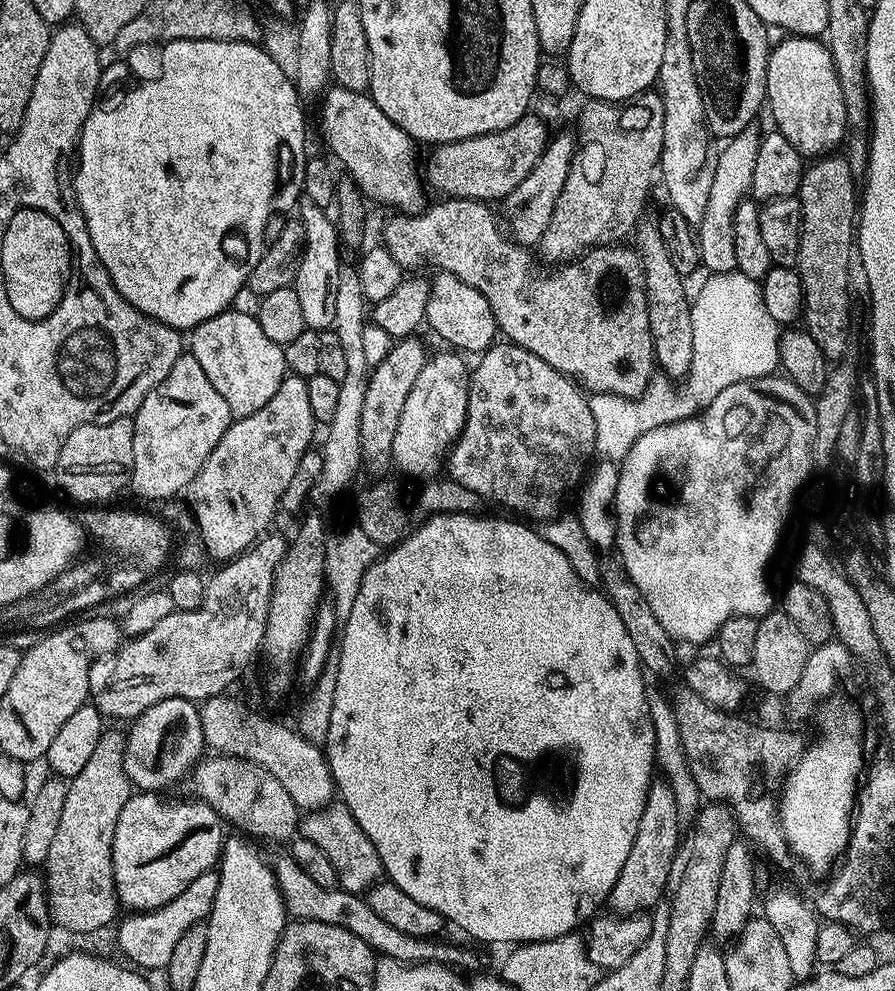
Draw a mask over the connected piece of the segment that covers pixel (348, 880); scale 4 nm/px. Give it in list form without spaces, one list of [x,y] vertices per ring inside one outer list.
[[[333,802],[314,812],[301,815],[299,835],[303,839],[314,842],[330,858],[330,866],[334,866],[339,887],[347,892],[367,893],[369,888],[381,883],[384,867],[378,858],[378,850],[374,850],[374,842],[366,838],[366,830],[354,822],[354,814],[343,802]]]

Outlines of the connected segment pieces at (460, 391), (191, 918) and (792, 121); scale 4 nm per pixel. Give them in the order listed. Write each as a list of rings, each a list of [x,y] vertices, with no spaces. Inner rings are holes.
[[[444,351],[448,352],[429,355],[426,366],[422,366],[410,395],[406,397],[406,406],[402,406],[398,430],[394,430],[391,463],[397,464],[408,476],[435,477],[445,463],[449,448],[464,429],[470,364],[464,361],[467,359],[459,351]]]
[[[215,871],[198,874],[198,878],[194,878],[194,882],[190,882],[190,886],[186,886],[186,890],[178,894],[178,898],[166,902],[166,906],[156,908],[153,912],[132,912],[124,921],[121,919],[115,928],[117,927],[116,944],[125,956],[123,959],[140,970],[167,969],[170,954],[174,954],[174,942],[178,942],[178,938],[182,938],[182,934],[190,930],[190,926],[207,921],[218,894],[219,881],[219,875]]]
[[[792,34],[780,45],[773,47],[768,53],[768,69],[766,70],[767,111],[772,111],[775,131],[790,141],[805,158],[819,158],[841,147],[848,132],[846,118],[846,102],[842,98],[842,86],[838,86],[838,74],[834,70],[834,58],[830,54],[827,43],[823,39],[813,38],[808,34]]]

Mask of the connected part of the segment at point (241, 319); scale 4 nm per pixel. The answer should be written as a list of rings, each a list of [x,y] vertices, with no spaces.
[[[236,311],[220,312],[191,329],[190,354],[198,366],[206,370],[206,378],[210,378],[214,390],[222,394],[233,417],[239,418],[254,414],[254,410],[262,410],[262,406],[274,398],[274,390],[278,390],[283,382],[286,369],[283,347],[266,338],[262,326],[251,311]]]

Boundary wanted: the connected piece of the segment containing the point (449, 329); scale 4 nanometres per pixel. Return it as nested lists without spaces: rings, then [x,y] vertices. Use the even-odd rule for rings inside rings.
[[[437,271],[431,281],[432,296],[428,299],[426,314],[424,315],[427,327],[432,327],[442,339],[445,345],[459,350],[461,353],[476,352],[482,354],[498,340],[498,329],[494,310],[490,310],[490,302],[474,286],[466,286],[462,278],[458,278],[449,272]]]

